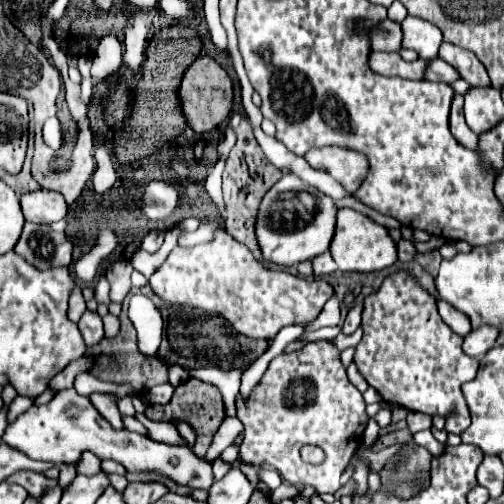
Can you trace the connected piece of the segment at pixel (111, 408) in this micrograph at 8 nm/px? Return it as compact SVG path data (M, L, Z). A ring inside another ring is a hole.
M92 393L90 395L92 405L96 407L96 411L104 417L104 419L112 419L112 427L116 430L124 429L122 423L122 415L116 407L116 395L108 395L108 393Z

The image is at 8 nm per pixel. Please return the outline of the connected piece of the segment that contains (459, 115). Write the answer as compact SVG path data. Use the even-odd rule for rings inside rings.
M456 95L456 99L452 101L452 111L450 111L450 131L454 135L454 139L464 145L466 149L474 149L476 147L476 135L470 131L470 127L464 121L464 113L462 113L462 105L464 99L462 95Z

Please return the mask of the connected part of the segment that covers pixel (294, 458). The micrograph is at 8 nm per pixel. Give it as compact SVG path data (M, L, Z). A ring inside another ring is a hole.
M328 339L308 343L298 353L278 355L250 397L242 399L242 395L238 395L236 415L246 427L240 445L244 463L252 467L268 463L276 467L288 483L312 485L320 495L340 489L340 477L360 447L370 421L360 391L346 377L340 351ZM304 445L322 447L326 461L320 465L304 463L300 457Z

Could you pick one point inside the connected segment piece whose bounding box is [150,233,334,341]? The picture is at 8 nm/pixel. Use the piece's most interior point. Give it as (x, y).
(228, 281)

